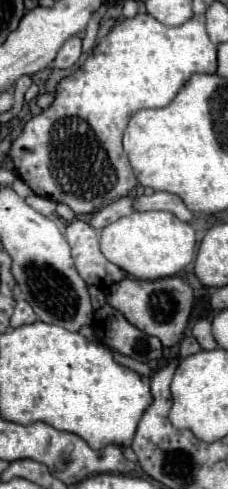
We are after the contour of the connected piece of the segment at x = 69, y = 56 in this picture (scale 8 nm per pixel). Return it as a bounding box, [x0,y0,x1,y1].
[52,36,82,68]

